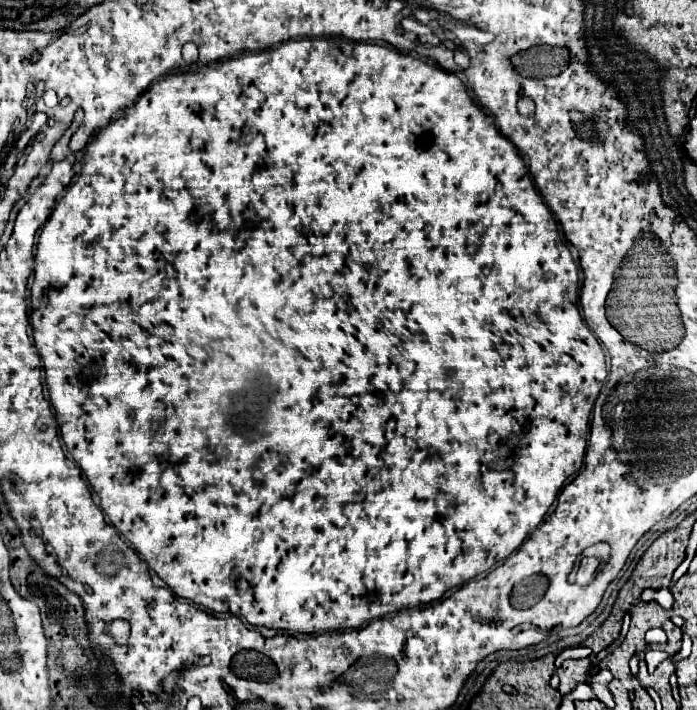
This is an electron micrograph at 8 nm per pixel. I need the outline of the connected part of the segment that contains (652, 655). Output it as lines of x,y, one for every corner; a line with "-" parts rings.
650,650
645,654
645,662
647,664
648,672
653,673
657,665
663,661
670,659
669,654
662,651

